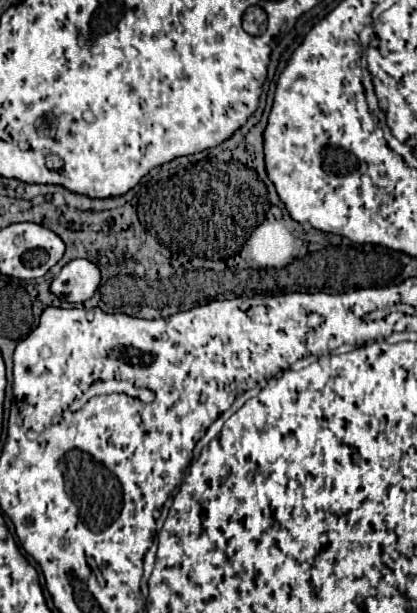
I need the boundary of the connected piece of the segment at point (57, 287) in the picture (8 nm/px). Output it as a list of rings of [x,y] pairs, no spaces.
[[[71,260],[63,266],[61,274],[53,280],[51,292],[67,302],[89,300],[101,284],[101,272],[89,260]]]

